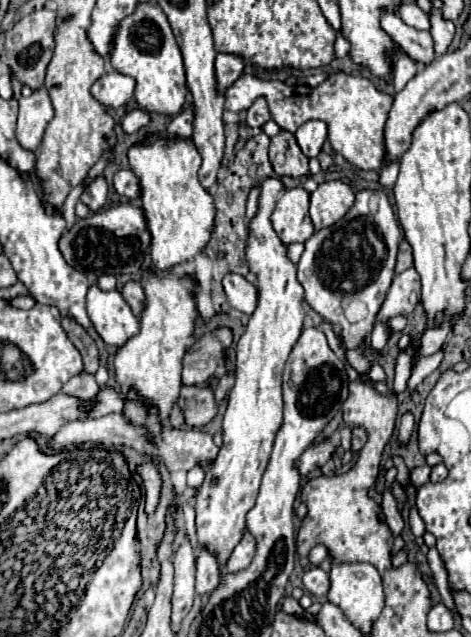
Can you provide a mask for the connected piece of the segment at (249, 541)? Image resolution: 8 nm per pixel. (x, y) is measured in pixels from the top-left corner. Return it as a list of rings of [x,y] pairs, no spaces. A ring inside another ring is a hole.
[[[244,533],[242,541],[234,547],[228,563],[226,563],[226,571],[228,573],[238,573],[242,569],[246,569],[256,553],[256,539],[252,537],[252,533]]]

